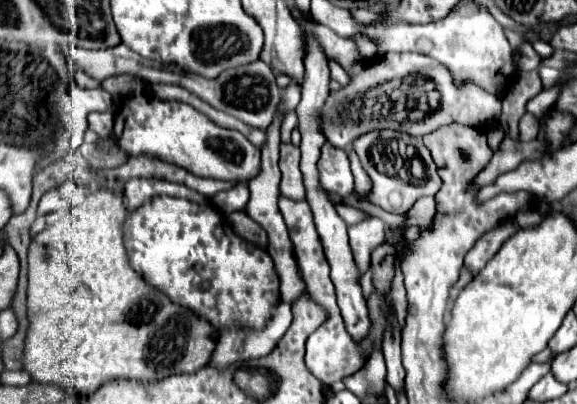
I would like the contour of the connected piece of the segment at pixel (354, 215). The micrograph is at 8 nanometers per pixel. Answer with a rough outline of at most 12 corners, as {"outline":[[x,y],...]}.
{"outline":[[336,205],[336,213],[354,225],[366,217],[360,209]]}

